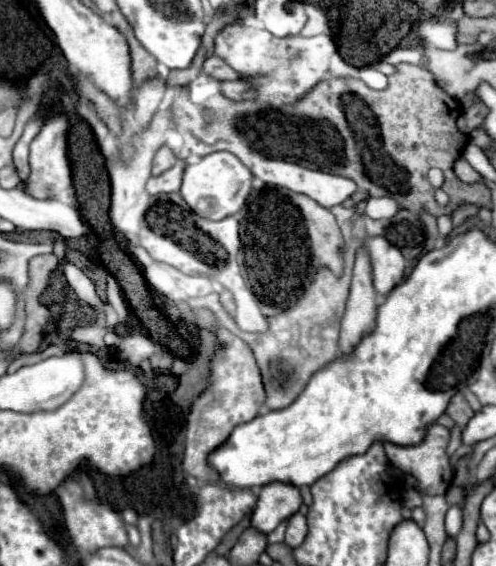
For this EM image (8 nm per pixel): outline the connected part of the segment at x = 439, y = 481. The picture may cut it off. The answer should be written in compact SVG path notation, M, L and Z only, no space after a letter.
M435 423L435 425L429 427L427 437L421 445L399 447L399 445L391 445L391 443L383 443L383 447L385 447L385 453L387 453L387 457L393 465L401 467L401 471L415 477L415 483L417 483L419 491L423 491L427 495L445 495L445 491L449 489L451 479L453 479L453 469L451 469L449 457L445 453L447 443L449 443L449 429Z

